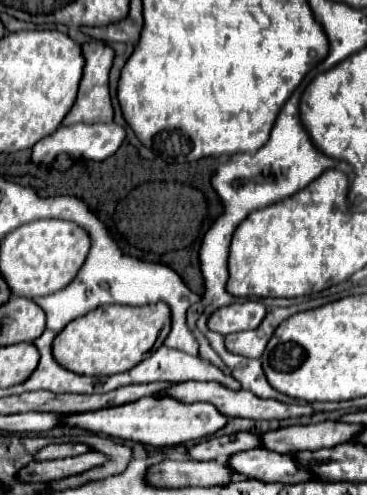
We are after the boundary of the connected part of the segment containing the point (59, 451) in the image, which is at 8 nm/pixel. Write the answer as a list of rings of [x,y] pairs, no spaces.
[[[61,443],[61,445],[47,445],[41,451],[35,453],[35,461],[43,461],[43,459],[63,459],[63,457],[73,457],[73,455],[81,455],[87,453],[89,447],[81,445],[81,443]]]

